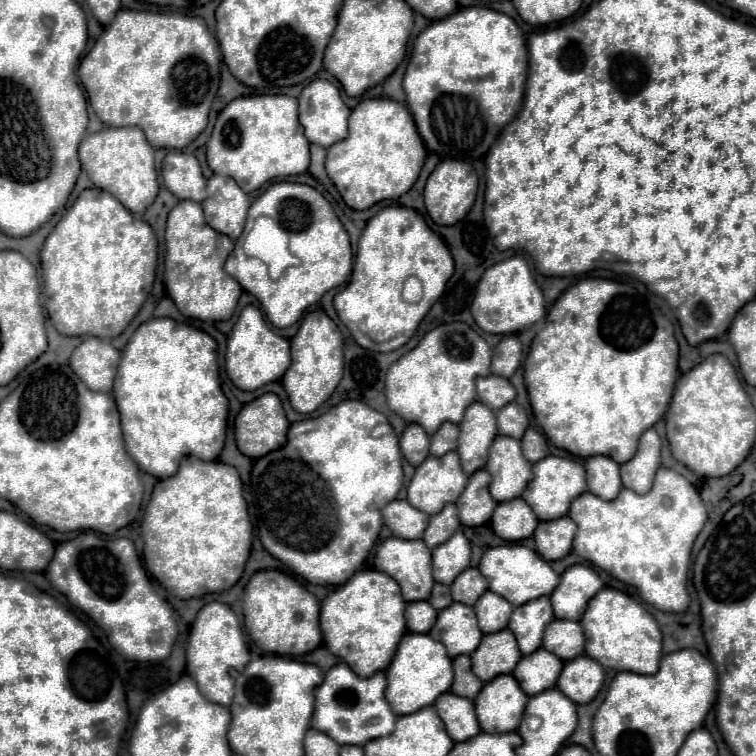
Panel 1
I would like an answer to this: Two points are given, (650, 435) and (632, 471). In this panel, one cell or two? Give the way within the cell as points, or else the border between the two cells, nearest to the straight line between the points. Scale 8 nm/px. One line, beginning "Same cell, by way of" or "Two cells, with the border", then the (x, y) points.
Same cell, by way of (647, 453)

